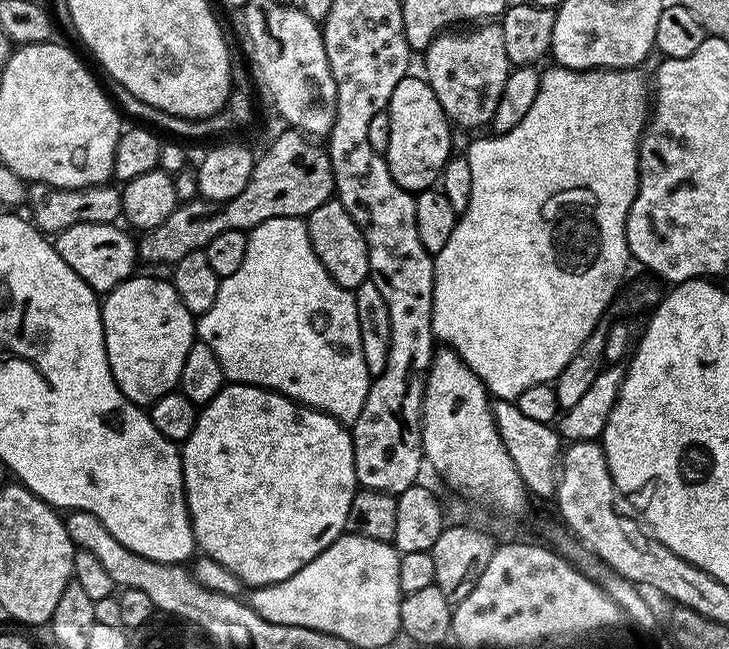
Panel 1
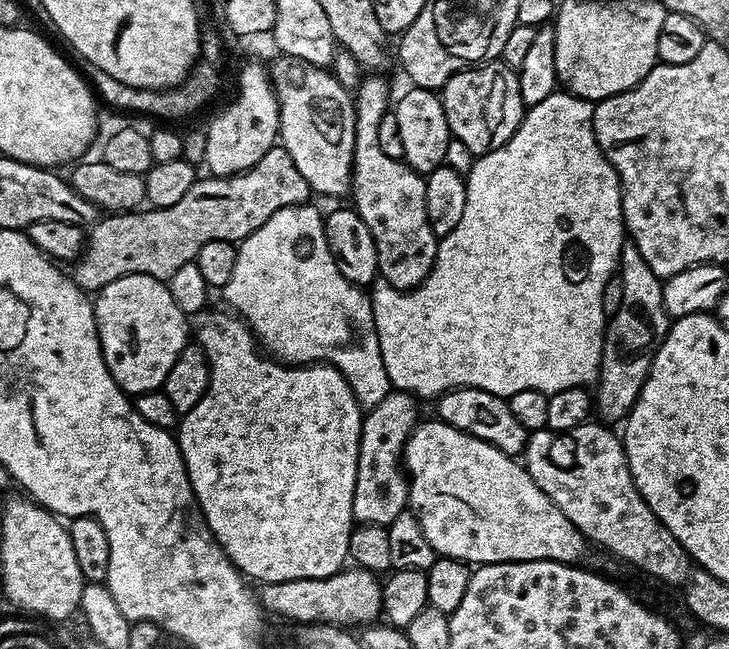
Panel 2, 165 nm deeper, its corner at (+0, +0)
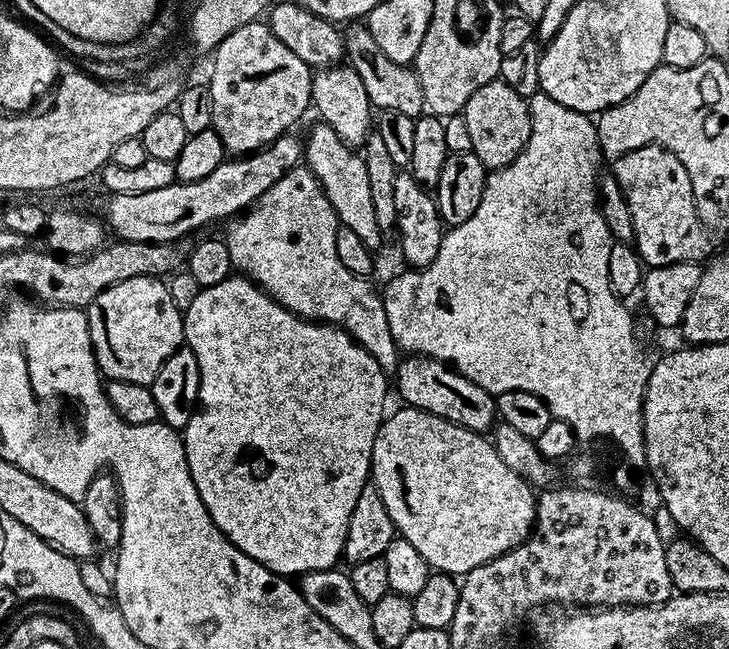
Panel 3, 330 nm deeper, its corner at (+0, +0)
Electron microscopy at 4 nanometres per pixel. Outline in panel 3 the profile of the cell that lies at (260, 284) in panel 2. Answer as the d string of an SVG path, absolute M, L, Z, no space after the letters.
M307 166L292 168L266 194L256 201L251 210L231 221L232 229L226 235L233 269L239 270L252 283L257 284L286 310L305 320L334 324L344 329L353 340L366 349L382 366L385 374L395 373L398 363L398 349L390 334L390 322L386 322L386 310L381 293L371 279L350 274L338 259L338 249L334 246L338 221L336 211L330 206L326 194L320 189L315 174Z

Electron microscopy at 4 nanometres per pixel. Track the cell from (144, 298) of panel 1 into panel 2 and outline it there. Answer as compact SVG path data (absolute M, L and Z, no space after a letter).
M146 274L123 276L100 289L94 300L94 311L104 361L116 385L129 394L163 389L166 374L170 374L170 366L174 366L178 354L182 354L182 350L190 342L189 321L184 312L178 310L178 302L174 302L167 283Z

